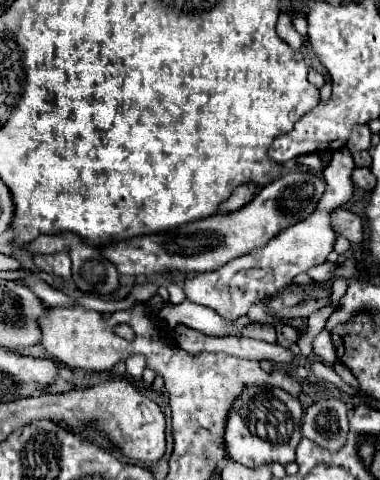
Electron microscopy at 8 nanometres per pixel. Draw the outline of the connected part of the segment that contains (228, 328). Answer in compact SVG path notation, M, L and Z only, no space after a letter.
M184 301L180 305L166 305L166 311L160 311L156 317L160 317L168 327L174 327L178 323L192 327L204 335L210 337L232 337L232 335L240 335L240 331L248 325L252 325L254 321L250 319L240 319L240 321L226 321L222 317L218 317L218 313L214 313L208 307Z

